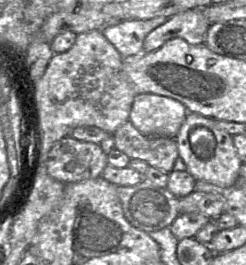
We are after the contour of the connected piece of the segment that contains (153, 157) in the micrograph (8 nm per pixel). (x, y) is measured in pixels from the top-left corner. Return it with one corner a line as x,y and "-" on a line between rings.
129,120
112,136
115,148
130,159
143,160
167,174
173,171
175,160
179,157
175,138
144,135

